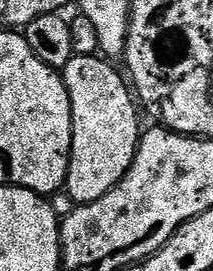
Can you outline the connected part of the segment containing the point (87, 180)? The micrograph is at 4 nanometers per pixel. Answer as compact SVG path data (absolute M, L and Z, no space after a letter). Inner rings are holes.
M74 55L73 59L63 69L65 88L71 101L71 117L73 118L73 136L71 137L71 157L65 178L64 190L69 192L74 204L80 205L99 201L103 193L107 193L131 169L135 161L137 145L141 142L143 126L137 120L138 104L134 92L121 75L112 67L108 58L96 55Z

